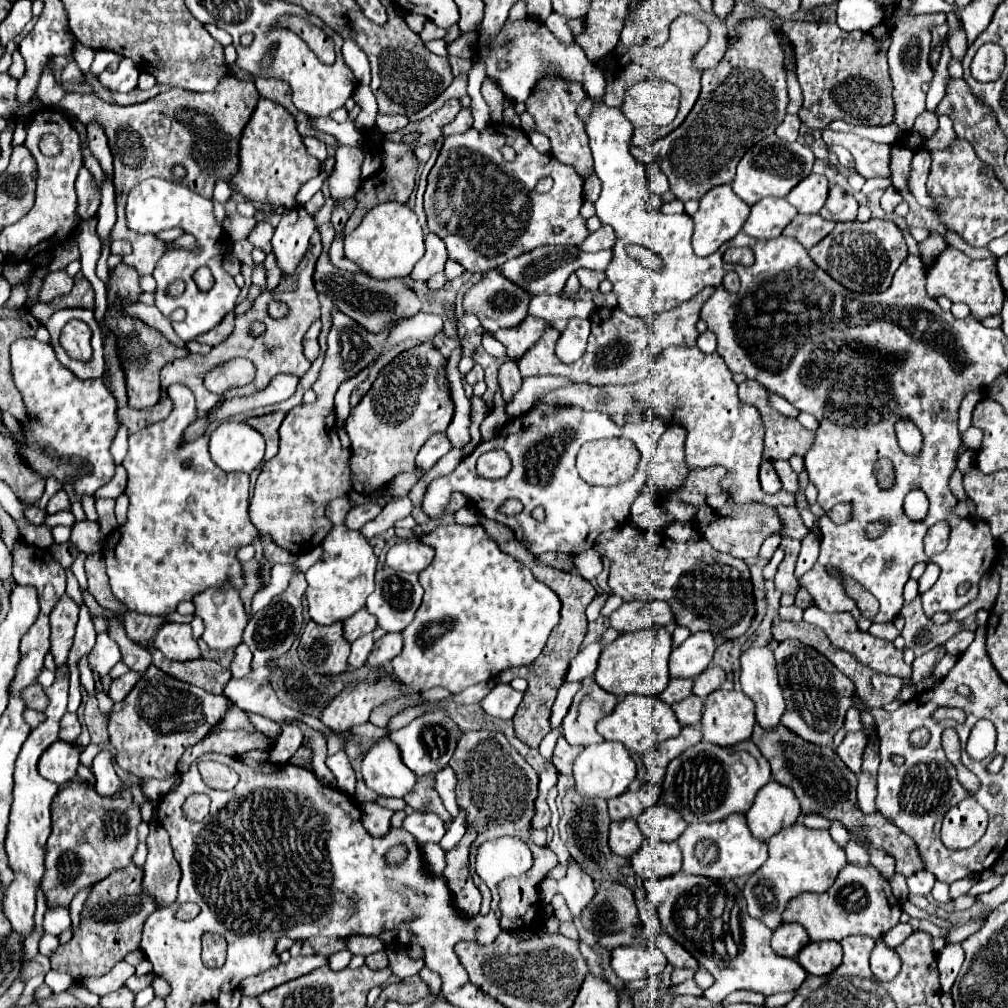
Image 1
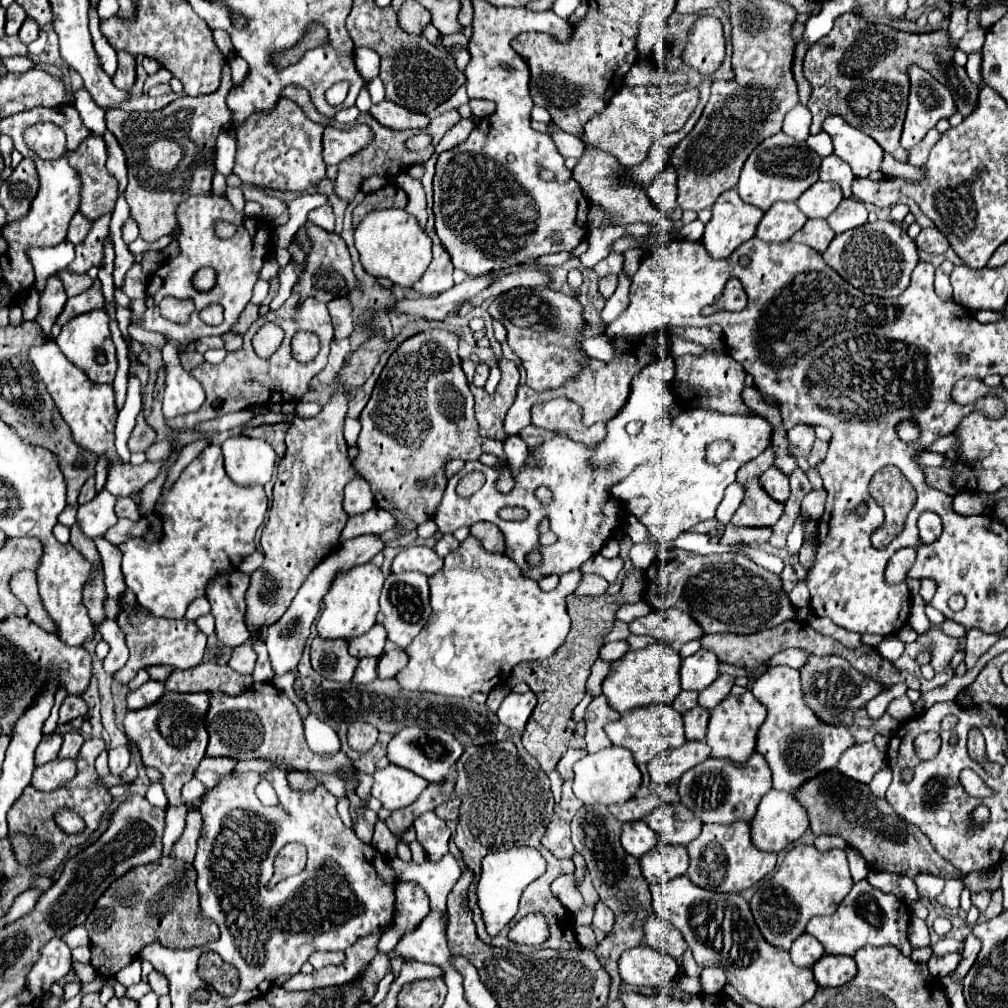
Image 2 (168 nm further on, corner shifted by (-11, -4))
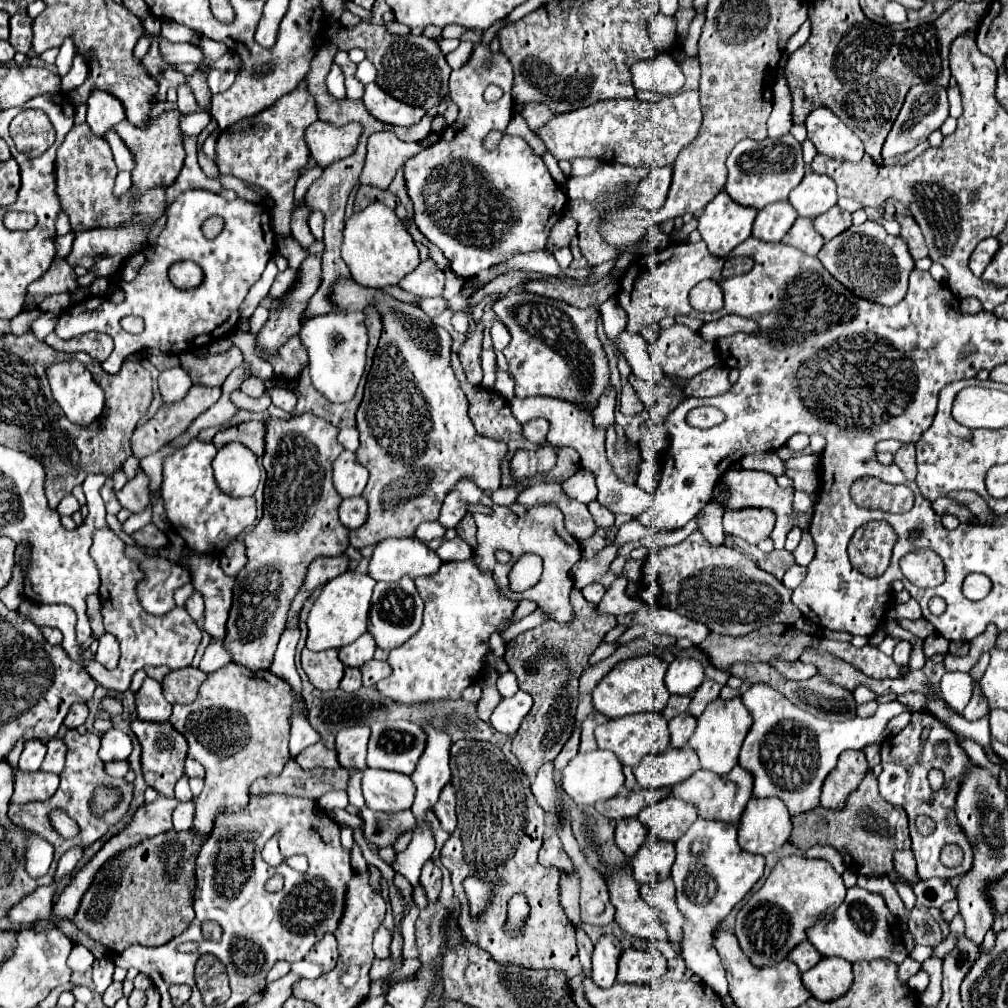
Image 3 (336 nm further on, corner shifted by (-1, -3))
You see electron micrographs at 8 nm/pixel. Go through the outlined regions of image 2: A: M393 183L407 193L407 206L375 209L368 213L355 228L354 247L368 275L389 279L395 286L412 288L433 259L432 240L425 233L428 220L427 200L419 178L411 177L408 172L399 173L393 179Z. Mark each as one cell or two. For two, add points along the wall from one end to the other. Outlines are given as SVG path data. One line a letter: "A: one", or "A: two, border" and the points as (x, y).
A: two, border (404, 208), (415, 219), (424, 231)

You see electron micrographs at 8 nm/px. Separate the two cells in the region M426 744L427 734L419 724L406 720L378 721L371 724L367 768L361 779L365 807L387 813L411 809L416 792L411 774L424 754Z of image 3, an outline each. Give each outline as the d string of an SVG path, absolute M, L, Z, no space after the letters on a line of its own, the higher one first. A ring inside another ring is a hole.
M406 720L378 721L371 724L371 736L367 749L367 767L413 774L418 761L424 754L427 734L424 727Z
M369 767L363 775L361 788L365 807L387 813L411 809L416 792L411 775Z

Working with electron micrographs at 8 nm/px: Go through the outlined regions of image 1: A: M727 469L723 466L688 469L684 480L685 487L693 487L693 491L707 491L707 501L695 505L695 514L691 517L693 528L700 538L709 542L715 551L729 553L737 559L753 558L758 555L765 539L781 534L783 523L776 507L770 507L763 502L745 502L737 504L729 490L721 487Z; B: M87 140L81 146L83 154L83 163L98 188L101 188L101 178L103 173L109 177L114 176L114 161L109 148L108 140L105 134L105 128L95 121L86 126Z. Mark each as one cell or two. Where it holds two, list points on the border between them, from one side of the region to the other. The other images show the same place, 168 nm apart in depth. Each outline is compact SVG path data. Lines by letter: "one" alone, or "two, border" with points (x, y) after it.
A: one
B: two, border (86, 141), (87, 148), (104, 172)

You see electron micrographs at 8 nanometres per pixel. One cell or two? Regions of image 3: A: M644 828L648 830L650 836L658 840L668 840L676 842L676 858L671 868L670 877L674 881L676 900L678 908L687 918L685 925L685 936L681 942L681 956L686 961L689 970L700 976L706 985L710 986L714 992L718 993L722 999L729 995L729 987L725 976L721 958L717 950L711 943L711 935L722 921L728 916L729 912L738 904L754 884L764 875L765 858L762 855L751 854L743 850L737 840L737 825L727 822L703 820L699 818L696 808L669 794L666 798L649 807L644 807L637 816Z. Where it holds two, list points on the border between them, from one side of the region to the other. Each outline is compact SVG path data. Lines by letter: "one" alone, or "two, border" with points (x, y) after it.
A: two, border (698, 816), (689, 828), (675, 841)

